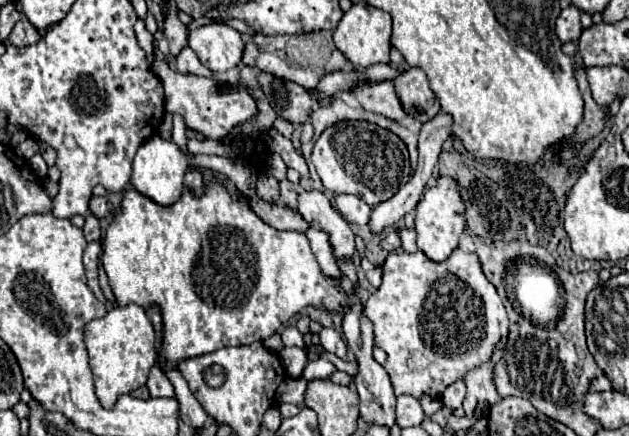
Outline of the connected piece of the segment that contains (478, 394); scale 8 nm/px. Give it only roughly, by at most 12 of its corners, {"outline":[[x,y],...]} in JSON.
{"outline":[[506,339],[490,363],[466,373],[468,395],[462,403],[466,419],[478,403],[501,400],[492,380],[492,367],[502,355]]}

